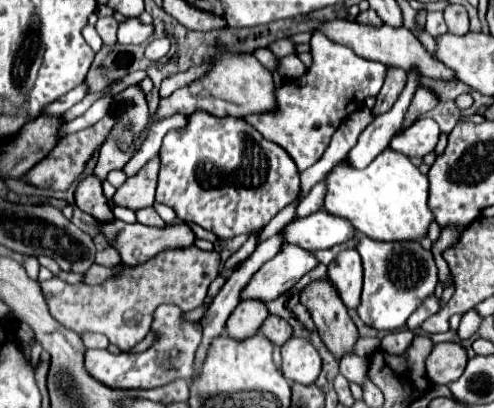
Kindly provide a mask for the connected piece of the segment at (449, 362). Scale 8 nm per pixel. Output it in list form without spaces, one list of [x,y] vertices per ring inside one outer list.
[[[437,343],[425,361],[427,377],[437,385],[449,385],[461,377],[467,353],[459,343]]]

